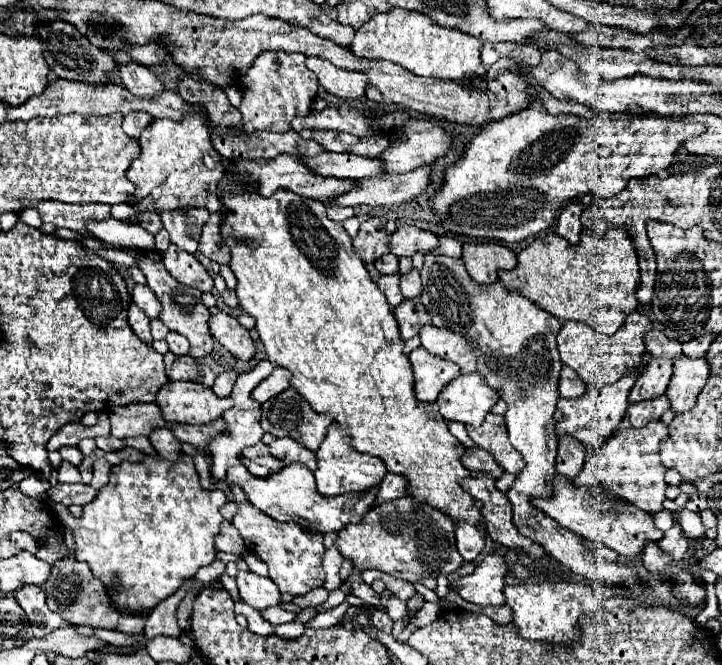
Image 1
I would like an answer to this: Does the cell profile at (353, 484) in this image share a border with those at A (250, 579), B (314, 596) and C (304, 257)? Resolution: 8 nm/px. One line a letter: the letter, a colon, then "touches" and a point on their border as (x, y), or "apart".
A: apart
B: apart
C: touches (358, 450)

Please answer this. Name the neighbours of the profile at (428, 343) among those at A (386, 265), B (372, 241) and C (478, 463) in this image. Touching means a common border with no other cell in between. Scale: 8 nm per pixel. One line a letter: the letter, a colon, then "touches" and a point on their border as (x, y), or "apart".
A: apart
B: apart
C: apart

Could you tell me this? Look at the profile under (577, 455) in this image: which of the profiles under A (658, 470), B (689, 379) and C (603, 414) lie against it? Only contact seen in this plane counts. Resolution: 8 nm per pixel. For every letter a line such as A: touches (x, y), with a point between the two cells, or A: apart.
A: touches (581, 467)
B: apart
C: touches (572, 439)

